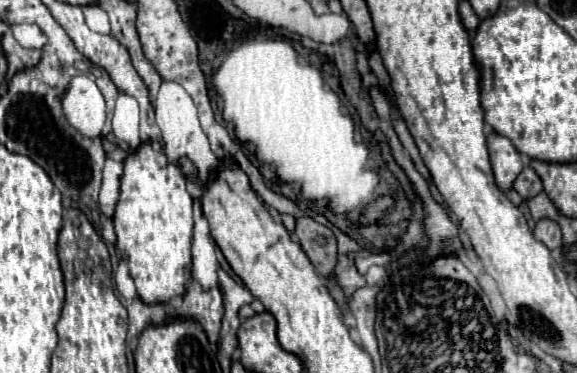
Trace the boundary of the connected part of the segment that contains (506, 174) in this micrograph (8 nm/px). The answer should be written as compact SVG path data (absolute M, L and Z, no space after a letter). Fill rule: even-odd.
M491 136L489 138L489 156L491 156L491 168L495 174L497 186L507 192L513 188L515 178L523 170L523 160L521 154L515 150L515 146L503 138L503 136Z

